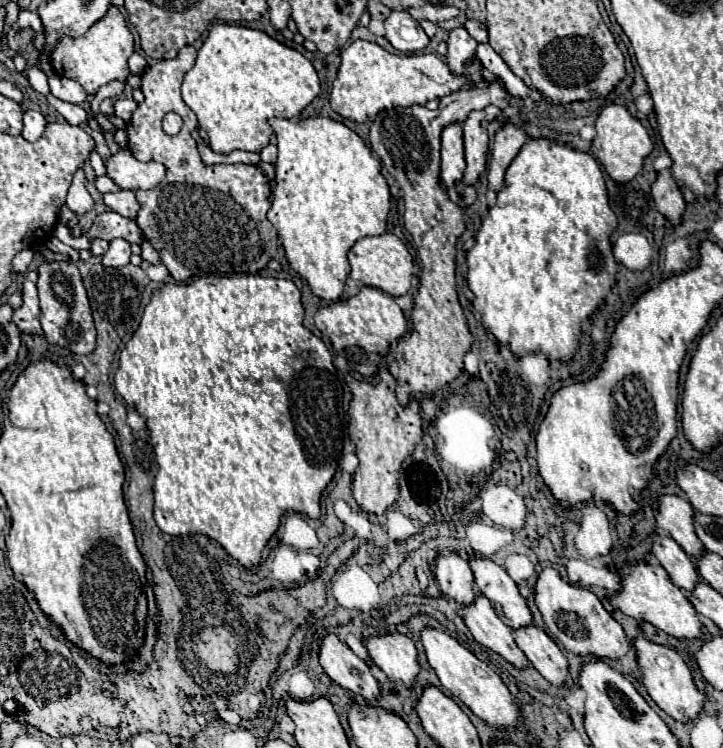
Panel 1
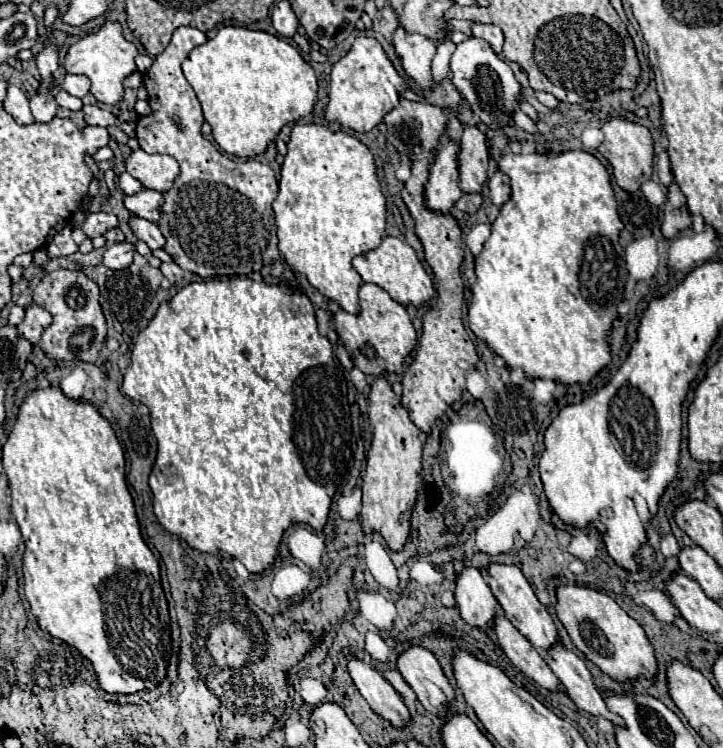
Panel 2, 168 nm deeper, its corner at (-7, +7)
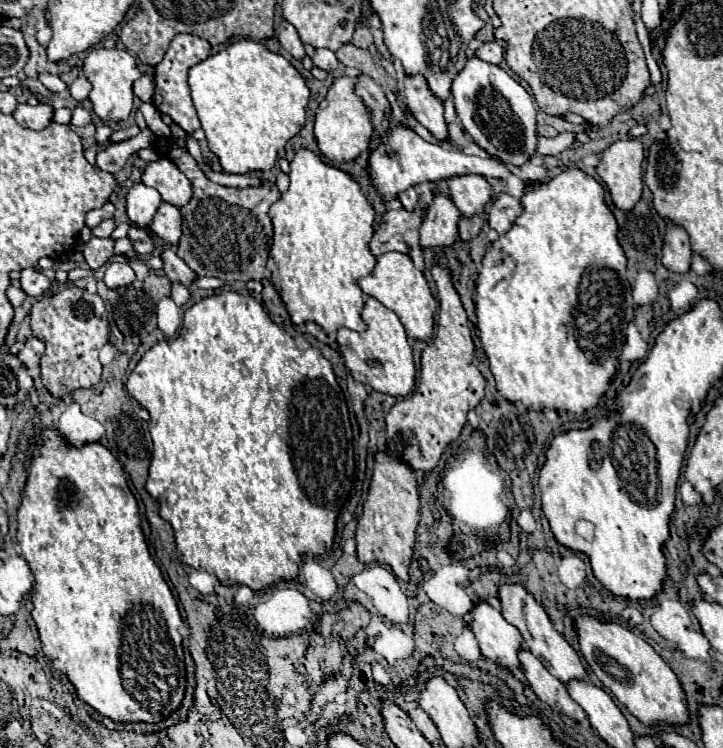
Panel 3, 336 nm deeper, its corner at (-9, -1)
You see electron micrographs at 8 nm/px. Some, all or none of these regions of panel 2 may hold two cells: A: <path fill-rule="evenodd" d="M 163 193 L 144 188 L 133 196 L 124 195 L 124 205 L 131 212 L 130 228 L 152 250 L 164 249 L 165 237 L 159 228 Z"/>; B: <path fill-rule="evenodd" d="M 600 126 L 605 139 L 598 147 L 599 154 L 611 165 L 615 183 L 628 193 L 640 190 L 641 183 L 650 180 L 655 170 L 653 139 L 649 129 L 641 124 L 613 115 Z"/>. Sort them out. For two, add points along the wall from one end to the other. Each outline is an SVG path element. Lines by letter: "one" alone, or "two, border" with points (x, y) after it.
A: two, border (132, 216), (137, 215), (157, 224)
B: one

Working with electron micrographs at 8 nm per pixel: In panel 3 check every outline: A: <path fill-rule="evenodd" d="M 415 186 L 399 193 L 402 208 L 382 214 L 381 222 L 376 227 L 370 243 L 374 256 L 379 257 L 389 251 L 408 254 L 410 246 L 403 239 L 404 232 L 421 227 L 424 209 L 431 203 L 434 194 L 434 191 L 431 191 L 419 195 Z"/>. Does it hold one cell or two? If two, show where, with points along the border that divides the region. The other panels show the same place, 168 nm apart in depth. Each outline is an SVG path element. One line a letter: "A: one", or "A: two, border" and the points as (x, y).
A: two, border (420, 195), (413, 210), (402, 208)

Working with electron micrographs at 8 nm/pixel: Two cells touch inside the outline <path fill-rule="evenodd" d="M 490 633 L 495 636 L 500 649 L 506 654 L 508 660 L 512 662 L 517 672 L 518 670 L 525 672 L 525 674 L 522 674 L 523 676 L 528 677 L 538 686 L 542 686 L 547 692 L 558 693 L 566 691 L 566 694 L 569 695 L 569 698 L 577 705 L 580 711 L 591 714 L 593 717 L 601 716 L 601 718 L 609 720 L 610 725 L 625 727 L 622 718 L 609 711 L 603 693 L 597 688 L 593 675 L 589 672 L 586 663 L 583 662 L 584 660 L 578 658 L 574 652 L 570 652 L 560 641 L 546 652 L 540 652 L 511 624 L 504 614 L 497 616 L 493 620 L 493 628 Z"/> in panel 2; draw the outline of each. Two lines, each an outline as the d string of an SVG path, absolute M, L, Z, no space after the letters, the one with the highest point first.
M504 614L493 620L493 628L490 631L495 636L500 649L512 662L515 670L525 672L522 674L534 681L538 686L545 688L547 692L563 692L564 686L553 674L543 657L543 652L534 648L531 642L511 624Z
M560 641L553 648L543 652L543 657L580 711L593 717L601 716L609 720L610 725L625 727L622 718L609 711L603 693L597 688L584 660L570 652Z

